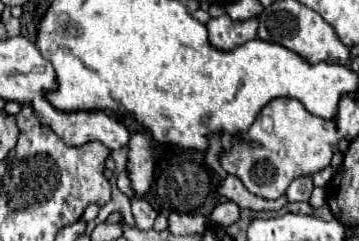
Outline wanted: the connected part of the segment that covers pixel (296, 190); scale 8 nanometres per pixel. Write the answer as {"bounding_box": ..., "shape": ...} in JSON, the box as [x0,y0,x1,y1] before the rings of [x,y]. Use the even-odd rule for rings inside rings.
{"bounding_box":[285,176,313,202],"shape":[[[302,176],[295,179],[287,188],[285,196],[289,202],[307,202],[313,192],[313,180],[311,176]]]}

